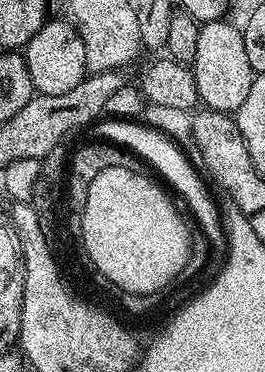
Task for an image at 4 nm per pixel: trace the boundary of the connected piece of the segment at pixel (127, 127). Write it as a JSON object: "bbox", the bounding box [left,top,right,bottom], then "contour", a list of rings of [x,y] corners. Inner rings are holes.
{"bbox":[92,119,226,275],"contour":[[[102,119],[93,126],[92,132],[94,132],[93,136],[95,138],[112,145],[119,145],[120,148],[133,153],[139,162],[146,164],[147,161],[147,163],[155,169],[153,172],[157,174],[171,190],[174,188],[175,191],[190,204],[190,209],[194,212],[195,219],[202,224],[202,233],[206,236],[207,243],[210,244],[208,269],[211,269],[211,274],[217,275],[217,273],[222,270],[222,264],[226,261],[226,232],[222,230],[219,206],[216,204],[216,201],[210,198],[210,193],[206,190],[205,183],[198,178],[198,173],[190,166],[189,159],[186,158],[160,130],[153,129],[150,125],[141,125],[142,123],[143,122],[138,119],[131,119],[129,121]]]}

